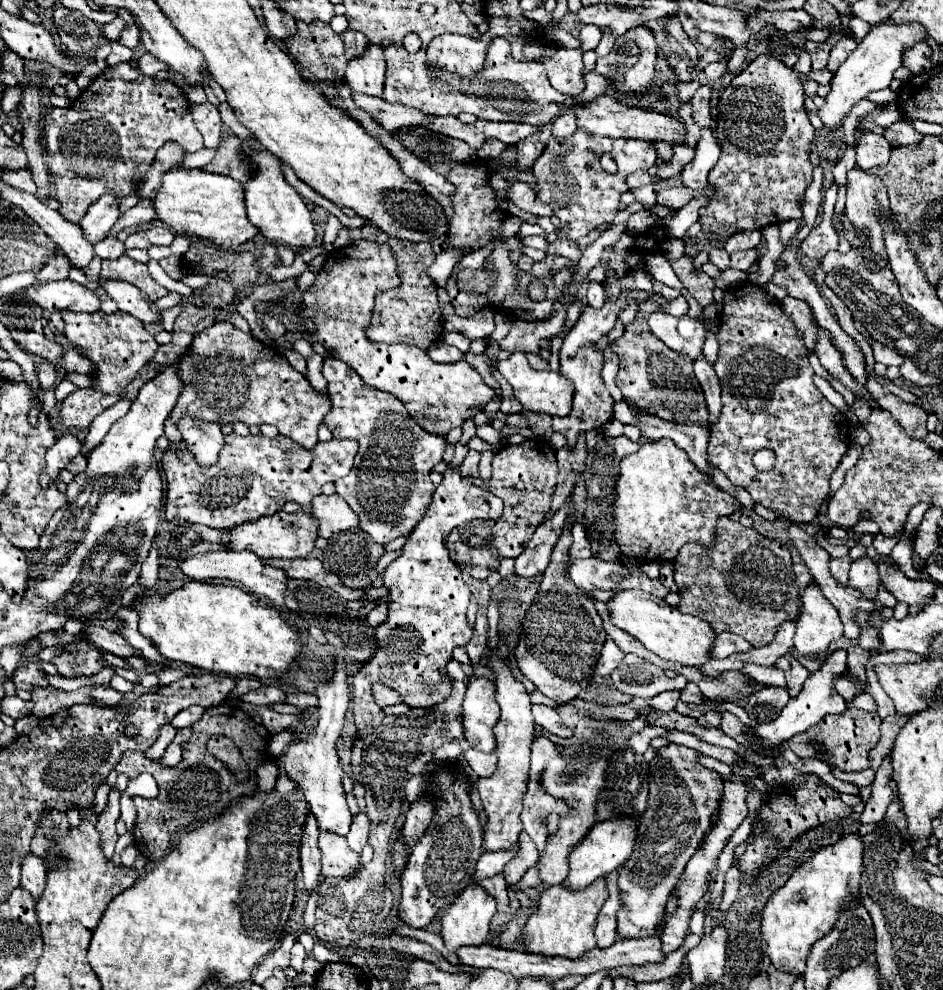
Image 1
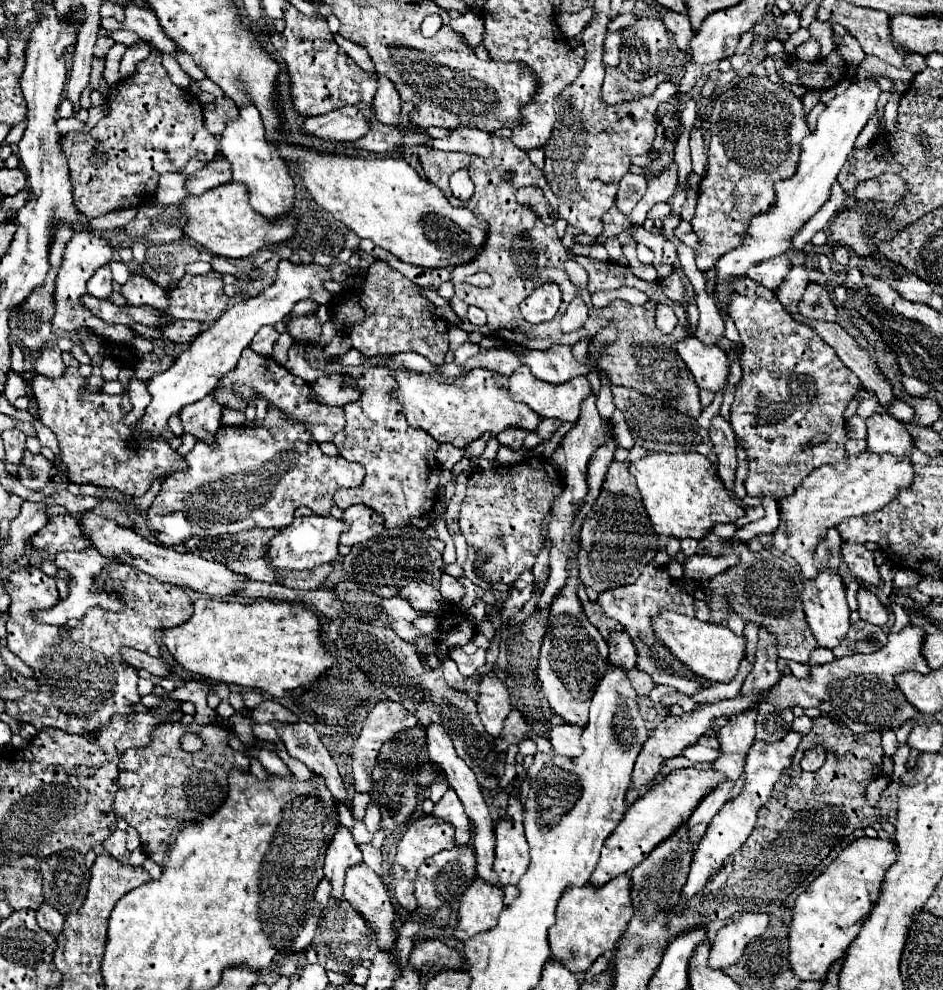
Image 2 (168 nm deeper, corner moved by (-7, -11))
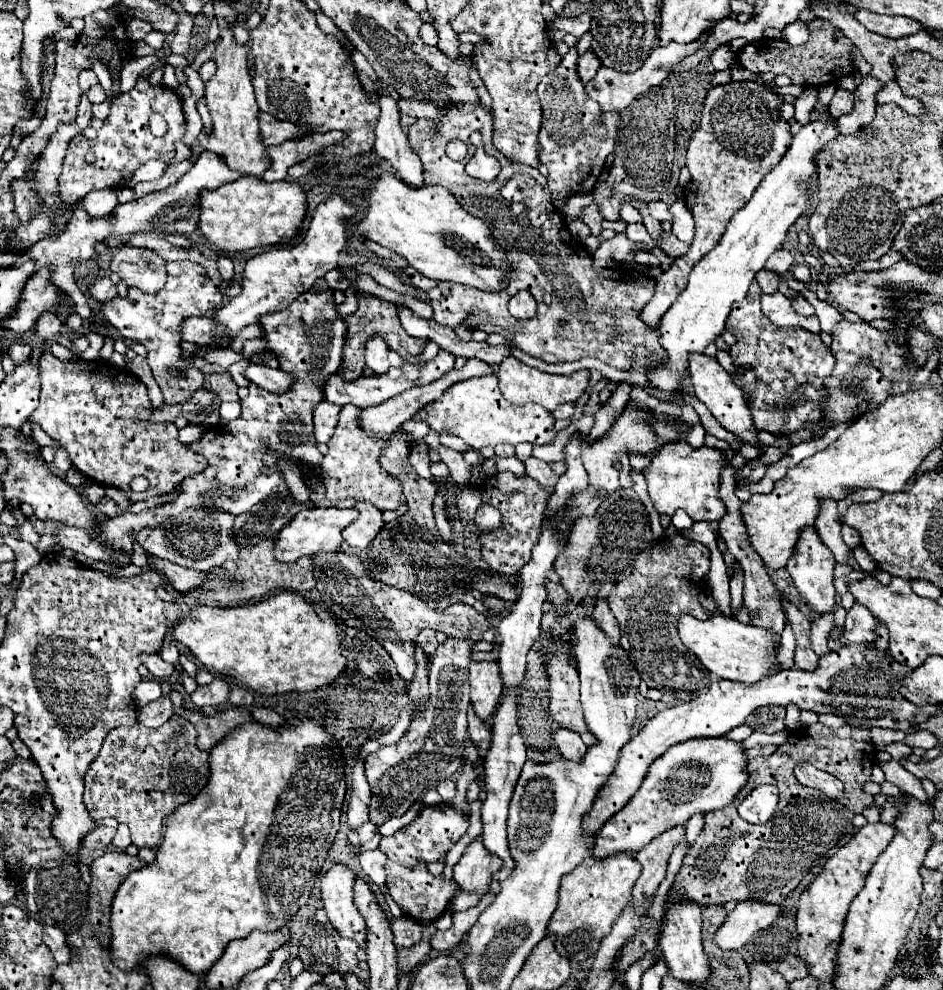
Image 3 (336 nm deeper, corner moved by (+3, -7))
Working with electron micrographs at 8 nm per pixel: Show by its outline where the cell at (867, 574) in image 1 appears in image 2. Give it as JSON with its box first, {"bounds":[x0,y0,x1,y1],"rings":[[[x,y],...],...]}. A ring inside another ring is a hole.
{"bounds":[857,589,889,627],"rings":[[[859,589],[857,601],[859,601],[859,615],[861,615],[863,621],[879,625],[879,627],[883,627],[887,623],[887,619],[889,619],[887,609],[883,607],[883,603],[873,593]]]}

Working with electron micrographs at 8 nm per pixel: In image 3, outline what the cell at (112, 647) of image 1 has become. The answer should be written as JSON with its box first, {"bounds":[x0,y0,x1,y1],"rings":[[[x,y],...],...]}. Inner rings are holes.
{"bounds":[141,653,175,679],"rings":[[[143,653],[141,661],[157,679],[169,679],[175,673],[175,667],[171,663],[165,663],[159,654]]]}

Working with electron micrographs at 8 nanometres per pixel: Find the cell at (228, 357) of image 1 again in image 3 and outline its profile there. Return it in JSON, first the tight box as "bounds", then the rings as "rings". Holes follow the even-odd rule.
{"bounds":[313,403,339,443],"rings":[[[317,403],[313,409],[313,425],[315,425],[315,439],[317,443],[327,443],[333,435],[333,429],[337,425],[339,407],[331,403]]]}

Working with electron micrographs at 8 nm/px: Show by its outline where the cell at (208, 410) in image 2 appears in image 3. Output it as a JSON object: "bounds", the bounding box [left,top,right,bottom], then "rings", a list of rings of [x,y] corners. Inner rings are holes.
{"bounds":[101,261,223,405],"rings":[[[173,261],[169,263],[169,279],[161,291],[157,291],[155,295],[149,295],[131,287],[125,299],[115,297],[107,303],[101,303],[101,313],[117,331],[121,331],[123,337],[133,339],[147,347],[149,351],[147,361],[155,381],[163,391],[165,405],[177,405],[177,403],[189,401],[199,389],[205,387],[205,379],[201,371],[193,367],[189,367],[191,371],[189,375],[185,375],[185,379],[177,379],[177,363],[181,363],[179,323],[181,319],[191,315],[209,315],[221,303],[223,303],[221,291],[213,285],[213,281],[209,279],[207,271],[201,265],[191,261]]]}

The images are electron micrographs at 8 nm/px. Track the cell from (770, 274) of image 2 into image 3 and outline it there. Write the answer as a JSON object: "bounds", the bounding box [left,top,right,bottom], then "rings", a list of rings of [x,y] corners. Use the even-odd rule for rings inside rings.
{"bounds":[765,249,793,275],"rings":[[[781,249],[781,251],[775,251],[771,255],[771,259],[765,263],[765,269],[767,271],[773,271],[777,275],[785,275],[791,265],[793,265],[793,255],[789,251]]]}

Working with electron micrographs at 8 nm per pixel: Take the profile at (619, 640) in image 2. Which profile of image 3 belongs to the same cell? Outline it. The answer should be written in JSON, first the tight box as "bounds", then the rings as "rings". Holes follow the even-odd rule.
{"bounds":[591,599,619,645],"rings":[[[599,599],[597,605],[593,607],[593,613],[591,613],[591,619],[597,623],[597,627],[609,637],[611,645],[619,645],[619,623],[617,619],[613,617],[613,613],[609,611],[609,605],[607,605],[607,599]]]}

